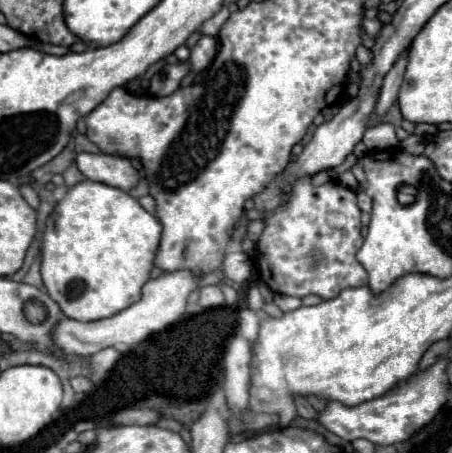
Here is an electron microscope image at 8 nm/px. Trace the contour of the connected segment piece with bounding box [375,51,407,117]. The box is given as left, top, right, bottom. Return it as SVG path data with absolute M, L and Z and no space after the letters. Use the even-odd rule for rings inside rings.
M407 51L399 57L399 61L393 65L393 69L385 75L385 81L383 81L379 99L377 99L377 107L375 107L375 113L379 117L383 117L391 109L391 105L397 101L399 87L401 87L401 81L403 81L403 73L405 73L405 65L407 65Z

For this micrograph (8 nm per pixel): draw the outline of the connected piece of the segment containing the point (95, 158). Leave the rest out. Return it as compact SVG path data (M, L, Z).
M79 153L77 169L91 181L101 181L105 185L129 191L137 185L137 171L129 159L105 155L105 153Z

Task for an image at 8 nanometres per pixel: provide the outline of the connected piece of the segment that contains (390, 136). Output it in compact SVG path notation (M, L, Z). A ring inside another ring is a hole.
M379 123L375 127L369 127L363 135L363 143L369 151L385 151L385 149L399 147L399 139L395 135L395 125Z

